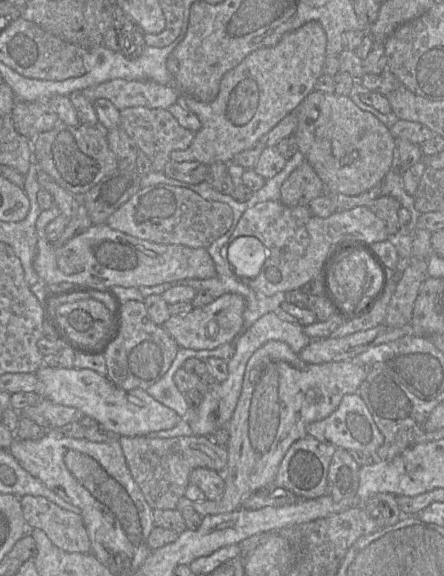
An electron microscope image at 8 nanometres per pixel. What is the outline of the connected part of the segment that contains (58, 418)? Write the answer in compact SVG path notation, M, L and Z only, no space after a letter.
M41 398L36 405L24 408L18 413L19 417L27 417L46 430L59 429L85 417L79 409L57 404L47 398Z

